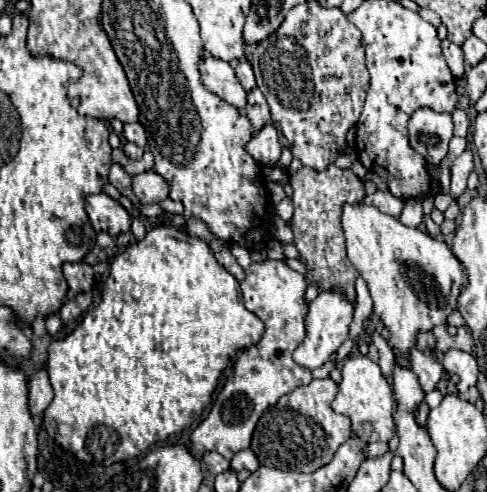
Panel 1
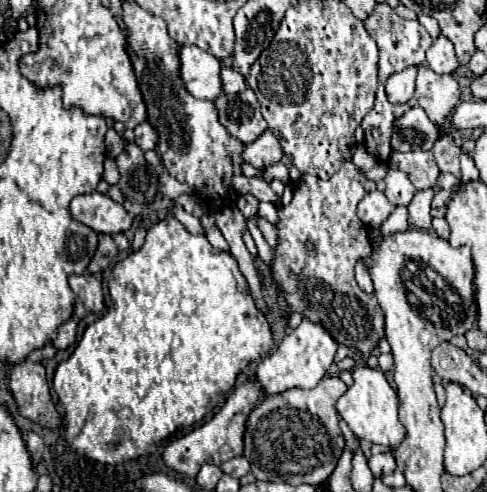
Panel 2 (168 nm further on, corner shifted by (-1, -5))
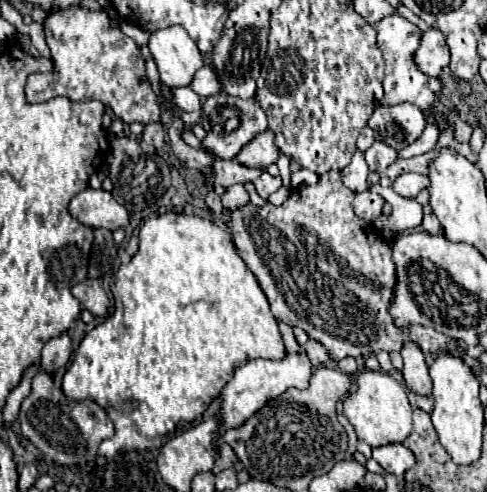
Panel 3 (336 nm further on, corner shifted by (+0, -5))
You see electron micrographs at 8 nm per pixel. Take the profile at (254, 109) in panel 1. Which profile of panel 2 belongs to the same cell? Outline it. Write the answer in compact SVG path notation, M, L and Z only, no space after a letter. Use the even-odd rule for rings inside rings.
M249 87L243 93L233 93L231 97L221 95L213 101L213 105L219 113L219 123L243 145L253 143L267 129L259 101Z

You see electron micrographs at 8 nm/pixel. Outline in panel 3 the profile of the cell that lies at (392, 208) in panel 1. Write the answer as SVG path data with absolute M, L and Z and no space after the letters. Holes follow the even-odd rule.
M362 191L362 193L356 193L356 199L354 199L354 213L368 221L368 223L374 223L380 215L382 215L382 207L384 207L384 199L376 193L376 191Z

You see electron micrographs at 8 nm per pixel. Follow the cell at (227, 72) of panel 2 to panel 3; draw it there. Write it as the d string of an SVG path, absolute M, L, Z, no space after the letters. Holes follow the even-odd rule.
M206 59L206 65L194 75L194 81L190 83L190 89L194 89L200 97L210 97L222 93L222 81L218 81L218 75L214 73L214 67L210 65L210 59Z

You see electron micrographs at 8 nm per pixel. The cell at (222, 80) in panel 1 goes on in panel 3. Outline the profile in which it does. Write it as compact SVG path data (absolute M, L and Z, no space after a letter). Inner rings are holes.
M180 25L152 33L148 47L158 65L162 83L170 89L188 87L194 73L204 65L202 53Z

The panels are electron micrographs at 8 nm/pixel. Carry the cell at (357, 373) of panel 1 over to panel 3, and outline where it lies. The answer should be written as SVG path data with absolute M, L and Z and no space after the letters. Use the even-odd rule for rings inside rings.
M364 369L356 377L358 389L344 399L344 415L352 423L358 439L370 447L382 447L390 443L402 443L412 431L412 405L406 397L406 389L384 371Z

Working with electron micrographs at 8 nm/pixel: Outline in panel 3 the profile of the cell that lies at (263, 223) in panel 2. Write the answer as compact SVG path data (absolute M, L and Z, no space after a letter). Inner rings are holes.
M232 185L228 187L228 191L222 195L222 205L230 211L234 209L240 209L242 205L248 205L250 203L250 197L244 189L244 185Z

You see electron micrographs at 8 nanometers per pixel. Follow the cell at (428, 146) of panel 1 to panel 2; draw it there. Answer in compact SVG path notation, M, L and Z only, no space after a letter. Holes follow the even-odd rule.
M411 107L403 113L401 119L393 123L391 135L391 149L393 151L429 151L435 141L439 139L439 129L435 123L429 121L427 113L419 107Z

